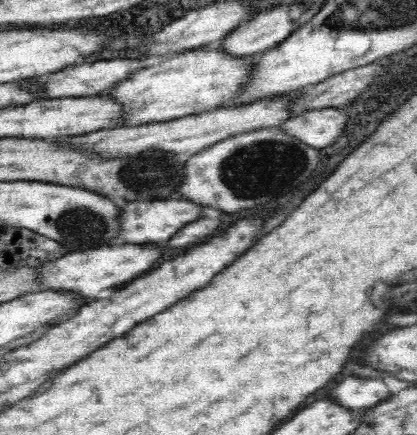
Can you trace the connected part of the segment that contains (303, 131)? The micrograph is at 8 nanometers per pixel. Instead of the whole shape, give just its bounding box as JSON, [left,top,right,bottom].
[280,107,348,150]

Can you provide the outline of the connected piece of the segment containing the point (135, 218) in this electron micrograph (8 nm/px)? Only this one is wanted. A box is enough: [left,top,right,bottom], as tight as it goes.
[120,200,204,244]

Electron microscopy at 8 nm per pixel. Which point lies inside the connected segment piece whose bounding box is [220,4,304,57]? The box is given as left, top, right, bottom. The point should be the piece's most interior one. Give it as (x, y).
(266, 30)

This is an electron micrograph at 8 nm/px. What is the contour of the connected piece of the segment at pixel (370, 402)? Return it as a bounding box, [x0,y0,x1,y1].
[330,376,392,410]

